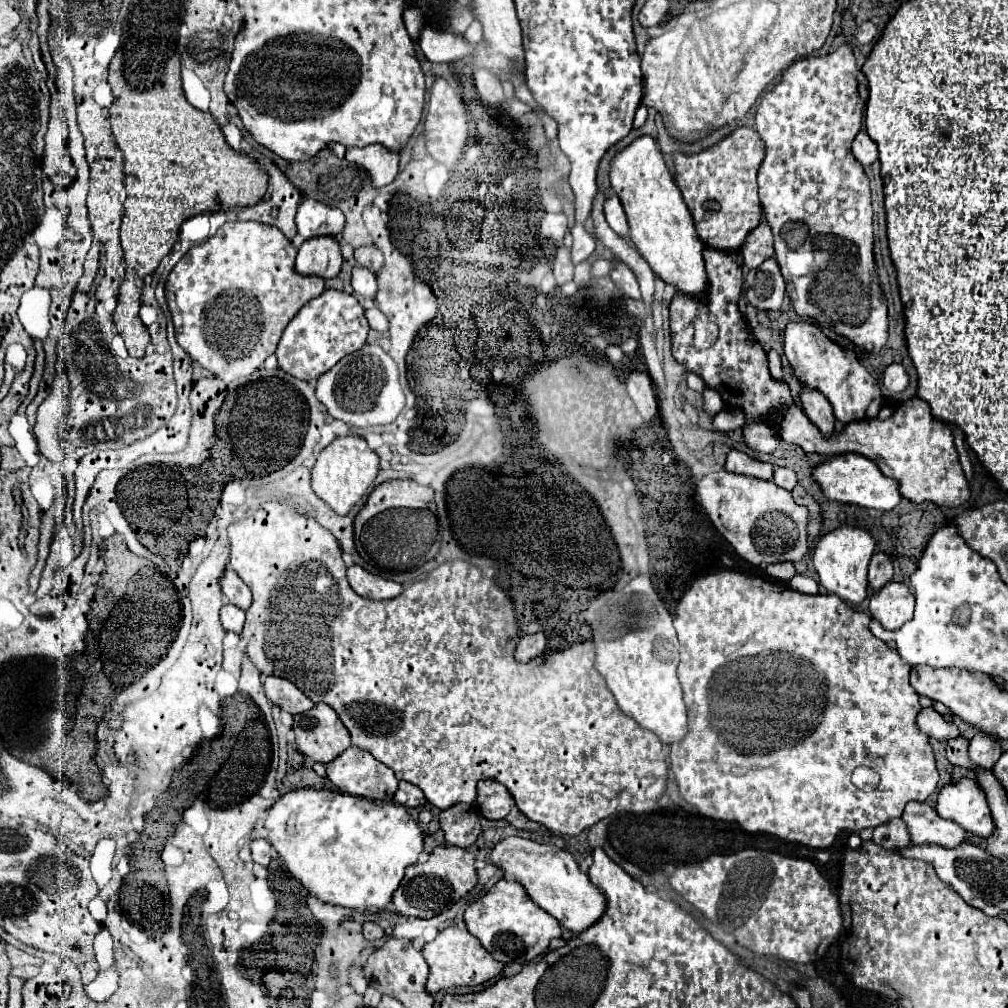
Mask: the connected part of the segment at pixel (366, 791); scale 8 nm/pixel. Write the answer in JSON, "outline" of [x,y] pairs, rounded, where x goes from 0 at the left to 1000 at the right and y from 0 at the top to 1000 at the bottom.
{"outline":[[[351,740],[341,744],[327,758],[323,758],[323,772],[339,786],[359,790],[359,792],[365,792],[365,794],[373,794],[373,796],[387,796],[393,782],[395,782],[395,774],[393,774],[391,766],[385,760],[375,756],[367,746],[355,744]]]}

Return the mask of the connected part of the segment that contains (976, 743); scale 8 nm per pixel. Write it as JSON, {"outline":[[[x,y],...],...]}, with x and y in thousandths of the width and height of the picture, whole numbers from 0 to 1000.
{"outline":[[[970,726],[964,734],[962,734],[962,754],[968,756],[970,760],[982,764],[988,754],[992,752],[994,748],[994,740],[992,740],[992,734],[982,730],[982,728],[976,728],[976,726]]]}

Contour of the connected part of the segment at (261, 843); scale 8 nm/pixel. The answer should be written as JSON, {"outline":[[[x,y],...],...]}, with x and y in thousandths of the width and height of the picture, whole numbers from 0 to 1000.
{"outline":[[[262,831],[250,833],[248,841],[250,841],[250,853],[254,857],[260,857],[260,859],[268,857],[268,835],[266,833],[262,833]]]}

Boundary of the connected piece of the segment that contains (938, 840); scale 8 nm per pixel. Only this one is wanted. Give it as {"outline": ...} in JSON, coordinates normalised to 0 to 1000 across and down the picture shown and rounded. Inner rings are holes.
{"outline":[[[901,796],[895,808],[895,813],[901,819],[905,837],[929,837],[935,841],[950,841],[960,835],[960,825],[948,815],[931,812],[927,802],[919,796]]]}

